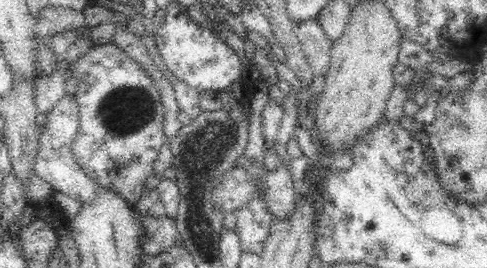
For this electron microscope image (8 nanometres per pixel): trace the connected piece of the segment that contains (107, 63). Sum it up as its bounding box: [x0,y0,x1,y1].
[71,43,166,206]

